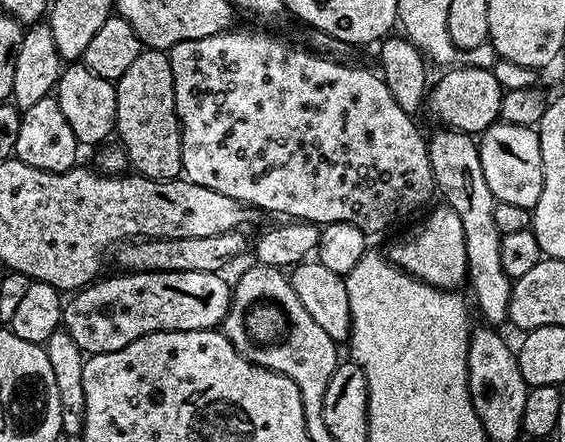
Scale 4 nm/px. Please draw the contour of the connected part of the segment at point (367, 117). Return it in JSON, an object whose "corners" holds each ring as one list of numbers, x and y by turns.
{"corners":[[278,47,278,55,169,55,170,64,172,65,172,81,174,82,174,111,178,114,178,121,182,129,182,170,185,178,196,185,204,185,204,189,216,189,216,193,224,193,224,197,236,197,236,201,246,203,250,207,257,207,259,212,275,211,278,217,289,217,294,221,304,223,316,223,325,225,327,223,355,223,356,226,365,229,367,232,382,231,385,227,390,227,393,223,398,223,401,219,409,217,413,211,418,211,422,207,422,203,426,203,430,199,430,194,435,194,434,174,432,173,432,165,428,157,428,149,426,148,428,139,424,134,418,132,418,127,414,124,415,120,408,113,404,113,404,109,400,109,400,105,396,105,396,101,392,98,392,93,388,89,388,85,382,80,381,74,369,71,366,67,349,67,346,63,338,63,337,58,331,57,325,53,315,53,311,50,306,55,294,55,294,51,286,51,286,47]]}

